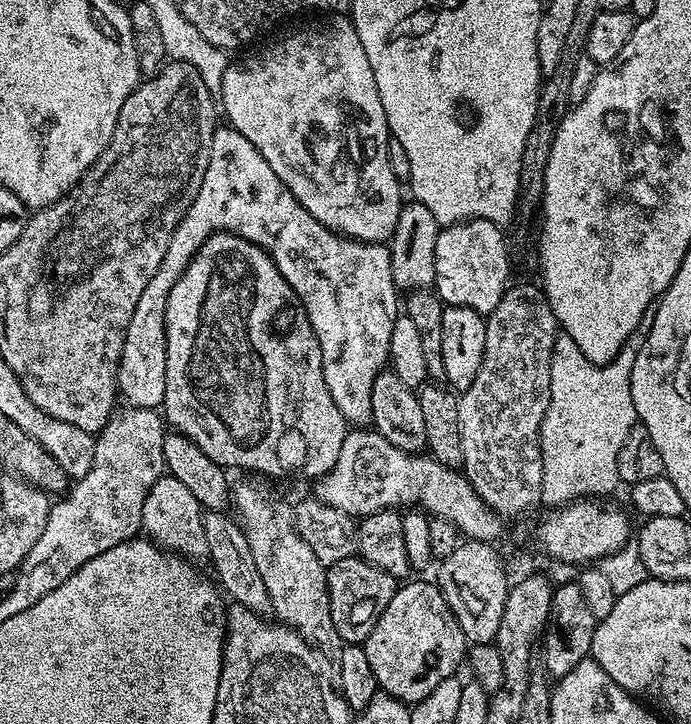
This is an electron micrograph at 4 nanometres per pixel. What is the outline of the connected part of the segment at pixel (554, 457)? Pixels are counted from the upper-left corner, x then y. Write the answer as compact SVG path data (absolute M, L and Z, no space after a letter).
M559 335L550 362L550 406L542 418L541 501L548 506L570 504L581 498L604 498L621 487L618 450L626 434L638 423L634 398L630 394L630 374L634 370L636 348L625 346L609 364L592 364L578 350L578 342Z

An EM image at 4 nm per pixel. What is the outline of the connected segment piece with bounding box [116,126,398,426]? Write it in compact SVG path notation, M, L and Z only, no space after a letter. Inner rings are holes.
M231 126L217 127L215 134L212 136L210 162L206 166L202 186L198 186L198 194L194 198L194 202L189 206L187 214L178 222L174 234L170 238L170 246L166 250L166 258L162 258L162 266L158 266L158 274L154 274L154 278L150 278L150 286L146 286L146 290L142 290L142 298L138 298L138 306L134 309L134 318L130 318L130 326L126 326L126 342L122 342L120 369L116 375L116 387L123 403L133 408L159 409L163 405L164 395L166 394L166 302L168 301L168 295L170 290L174 290L174 282L178 282L178 278L182 278L182 274L186 270L186 266L194 258L196 250L205 244L214 232L232 232L236 236L241 236L250 242L254 242L271 258L274 266L278 266L282 278L286 278L286 282L290 282L294 294L298 294L300 305L306 310L306 314L310 318L310 326L318 338L318 346L322 350L322 372L326 378L326 390L330 390L330 398L334 398L334 404L338 406L338 410L342 410L342 418L349 425L371 425L374 378L378 378L378 374L385 371L386 365L389 363L390 333L394 331L394 322L398 315L398 289L394 282L394 274L390 270L390 254L388 253L387 243L367 244L361 240L349 240L347 236L339 232L330 231L326 224L318 222L301 206L298 198L294 198L294 194L290 194L290 190L286 190L282 178L278 178L278 174L274 174L274 170L270 170L270 162L266 162L266 158L262 158L262 154L258 154L254 142L250 142L250 138L246 138L238 129Z

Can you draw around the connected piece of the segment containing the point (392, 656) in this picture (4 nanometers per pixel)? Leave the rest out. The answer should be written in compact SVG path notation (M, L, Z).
M415 580L401 583L397 587L394 598L390 598L390 606L382 610L382 618L378 618L374 630L370 630L370 638L363 642L366 659L374 670L377 689L409 706L426 698L426 694L430 694L430 690L434 690L438 682L446 682L446 678L457 675L461 671L459 668L465 663L470 647L468 639L462 634L462 626L458 626L458 618L454 618L442 594L439 583L427 584L424 580Z

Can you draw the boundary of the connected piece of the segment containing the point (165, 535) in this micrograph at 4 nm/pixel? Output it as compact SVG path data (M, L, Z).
M167 474L160 476L154 486L146 494L146 502L142 502L142 522L140 527L143 535L153 544L159 544L165 552L174 552L189 562L200 562L207 557L206 533L202 531L201 509L198 498L186 490L178 478Z

